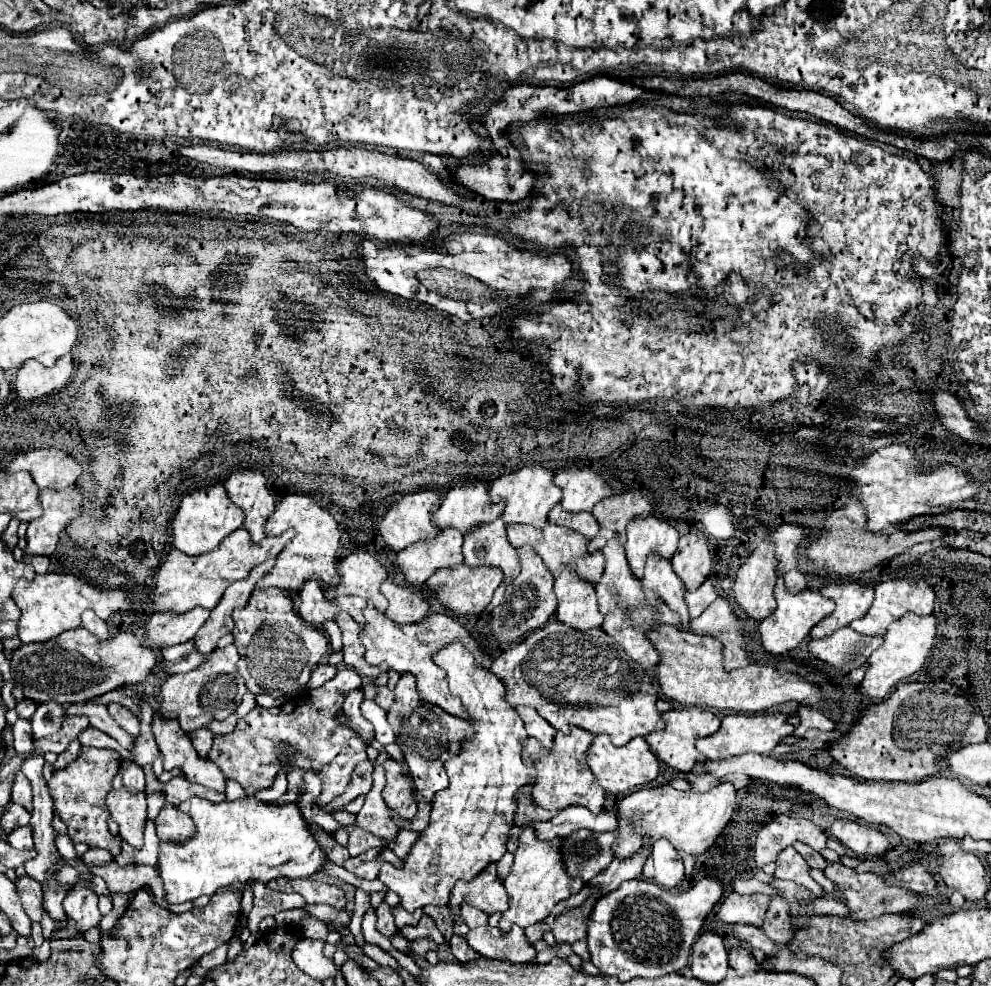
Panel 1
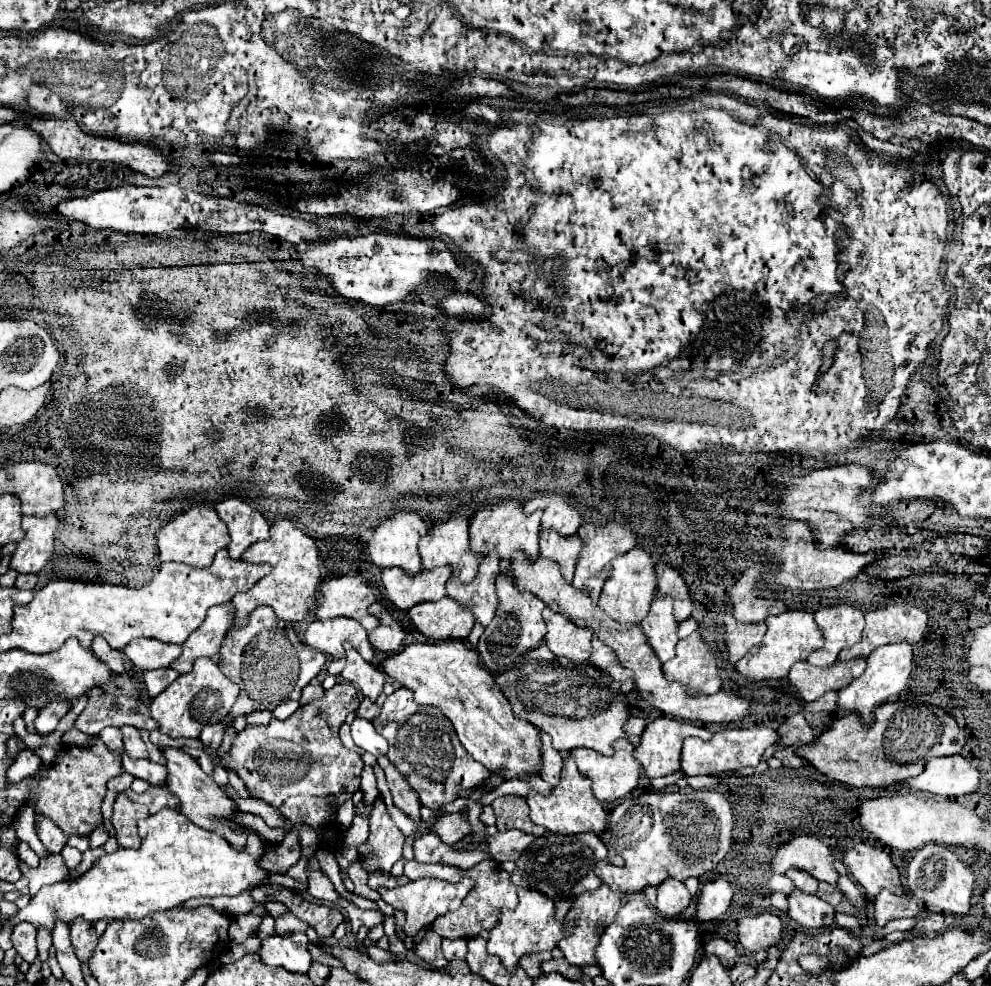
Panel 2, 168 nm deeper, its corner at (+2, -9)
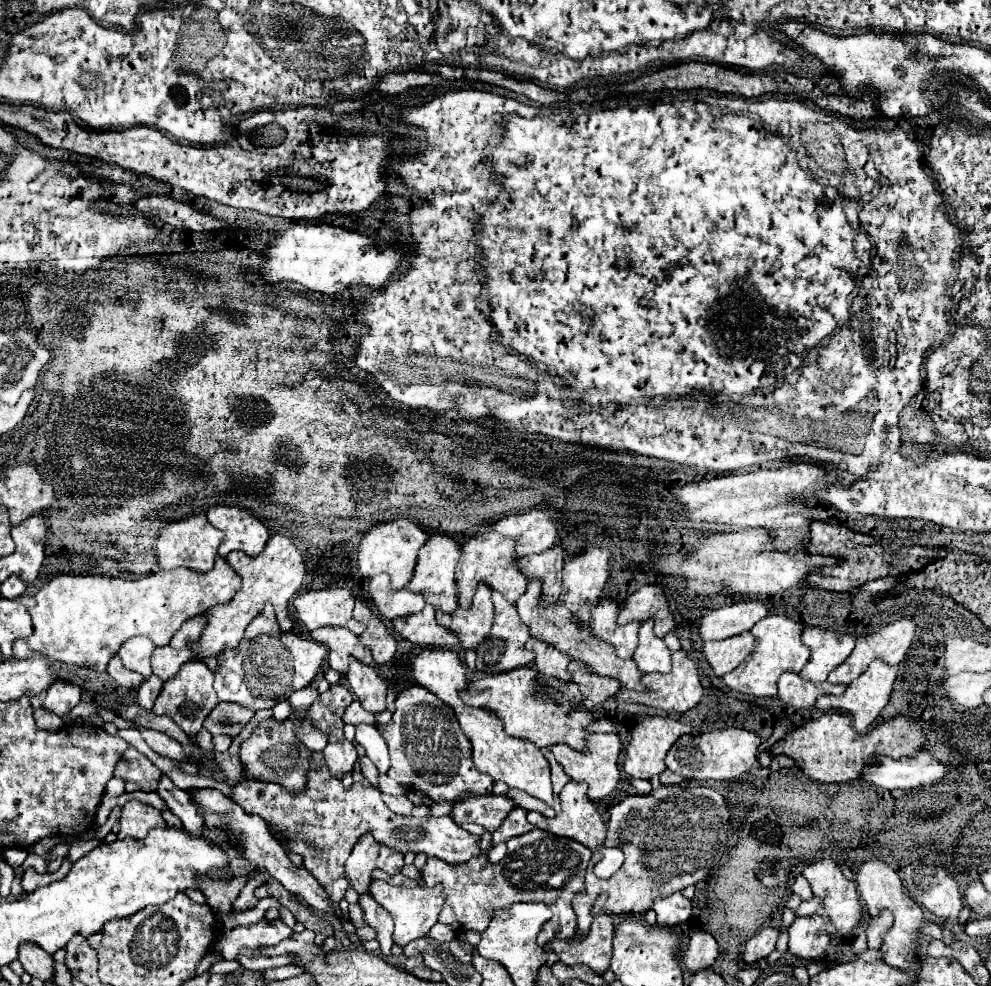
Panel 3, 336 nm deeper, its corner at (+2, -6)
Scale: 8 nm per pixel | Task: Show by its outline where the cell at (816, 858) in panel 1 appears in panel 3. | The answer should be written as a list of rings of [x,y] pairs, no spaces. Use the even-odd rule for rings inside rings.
[[[798,876],[798,878],[794,880],[792,892],[798,894],[802,900],[810,900],[810,898],[812,898],[812,888],[810,888],[810,884],[808,884],[808,880],[806,880],[804,876]]]

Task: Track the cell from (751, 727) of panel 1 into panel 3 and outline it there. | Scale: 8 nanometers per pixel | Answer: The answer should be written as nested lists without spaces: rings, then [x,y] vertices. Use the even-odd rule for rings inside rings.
[[[728,728],[728,730],[712,730],[698,736],[680,736],[676,744],[668,750],[666,766],[686,778],[694,780],[732,781],[740,774],[758,766],[758,748],[762,740],[758,734],[742,730],[742,728]]]

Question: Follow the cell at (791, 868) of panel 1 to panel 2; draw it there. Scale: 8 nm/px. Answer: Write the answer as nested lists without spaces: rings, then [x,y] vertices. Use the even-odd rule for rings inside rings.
[[[800,889],[788,897],[788,905],[788,915],[808,933],[820,931],[834,923],[834,907],[814,895],[802,893]]]

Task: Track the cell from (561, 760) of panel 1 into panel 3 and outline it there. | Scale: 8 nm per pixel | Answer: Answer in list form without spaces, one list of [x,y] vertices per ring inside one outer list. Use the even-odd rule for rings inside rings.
[[[570,780],[562,794],[560,794],[560,802],[562,802],[562,812],[556,814],[554,818],[546,818],[538,812],[528,812],[528,820],[540,828],[540,830],[546,830],[546,832],[554,832],[556,836],[566,836],[566,838],[574,838],[578,842],[582,842],[584,846],[588,846],[592,852],[600,850],[602,844],[604,844],[604,838],[606,838],[606,824],[602,822],[602,816],[600,812],[596,810],[596,806],[592,804],[592,800],[586,796],[586,790],[588,790],[588,784],[582,784],[582,782],[576,782],[576,780]]]

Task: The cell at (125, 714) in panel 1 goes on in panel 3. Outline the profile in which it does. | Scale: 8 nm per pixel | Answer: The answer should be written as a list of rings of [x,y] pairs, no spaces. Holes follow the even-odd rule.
[[[130,746],[124,752],[124,756],[120,758],[120,762],[116,764],[114,776],[140,784],[144,792],[154,792],[162,772],[142,752],[138,752],[134,746]]]

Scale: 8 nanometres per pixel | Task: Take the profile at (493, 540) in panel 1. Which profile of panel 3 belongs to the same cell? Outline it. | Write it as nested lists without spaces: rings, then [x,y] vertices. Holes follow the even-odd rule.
[[[480,582],[470,608],[456,608],[454,612],[436,612],[436,620],[446,628],[452,628],[460,636],[460,644],[464,650],[476,648],[490,632],[494,622],[494,606],[490,600],[492,590]]]

